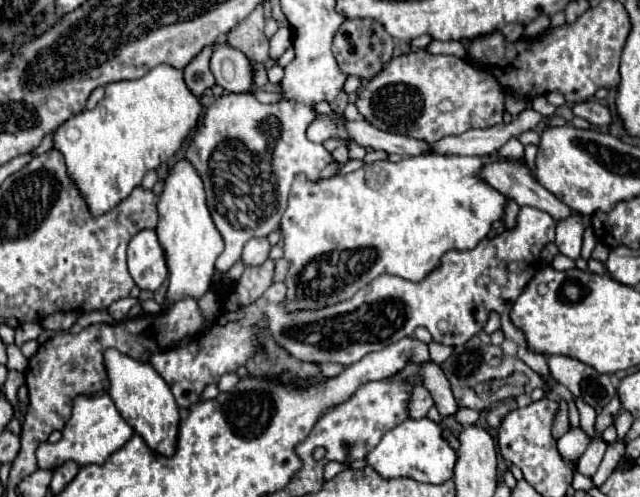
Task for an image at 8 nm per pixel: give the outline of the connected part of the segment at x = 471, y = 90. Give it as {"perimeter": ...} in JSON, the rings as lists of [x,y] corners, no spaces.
{"perimeter":[[[417,50],[395,56],[381,74],[367,82],[355,104],[371,126],[431,144],[449,134],[501,124],[505,92],[491,74],[477,70],[467,60],[457,56],[433,56],[425,54],[425,50]]]}

